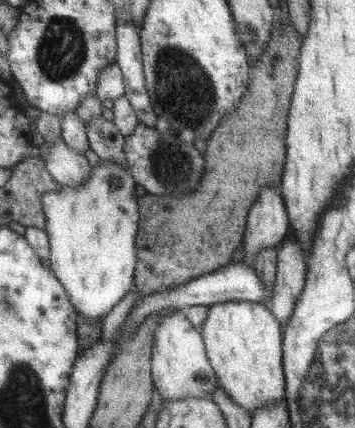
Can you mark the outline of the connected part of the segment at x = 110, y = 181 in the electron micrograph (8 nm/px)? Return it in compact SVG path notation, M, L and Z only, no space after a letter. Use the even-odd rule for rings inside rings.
M101 160L97 167L92 168L92 175L88 178L88 181L78 188L69 188L63 186L61 190L55 192L46 192L42 196L41 206L43 206L43 212L46 216L46 233L48 234L48 241L50 242L50 269L54 272L54 275L59 279L59 282L65 287L68 294L68 299L72 304L72 307L81 316L87 316L87 320L102 320L104 319L125 296L127 292L132 290L134 276L136 273L136 262L138 259L137 247L136 247L136 234L139 230L139 207L138 196L141 190L139 184L132 177L131 172L119 166L108 162L108 160Z

